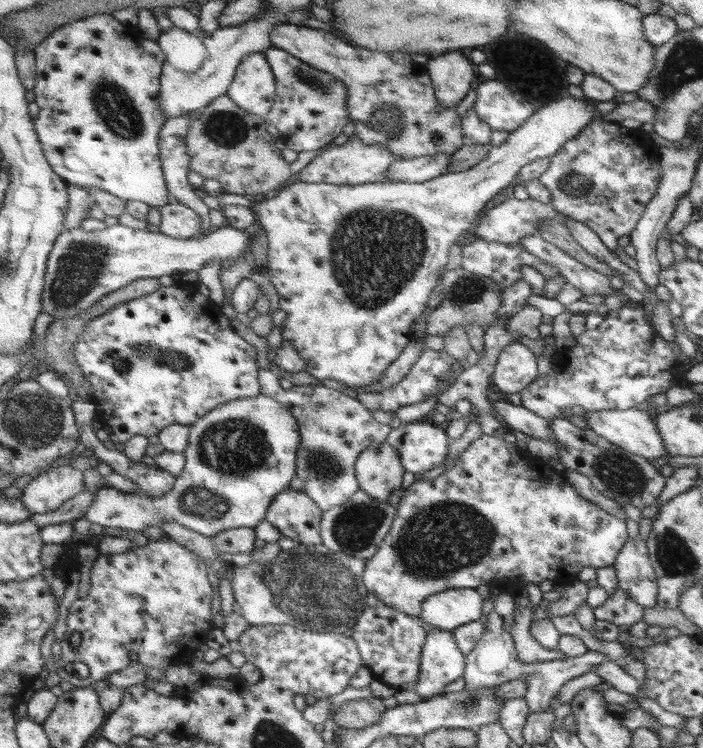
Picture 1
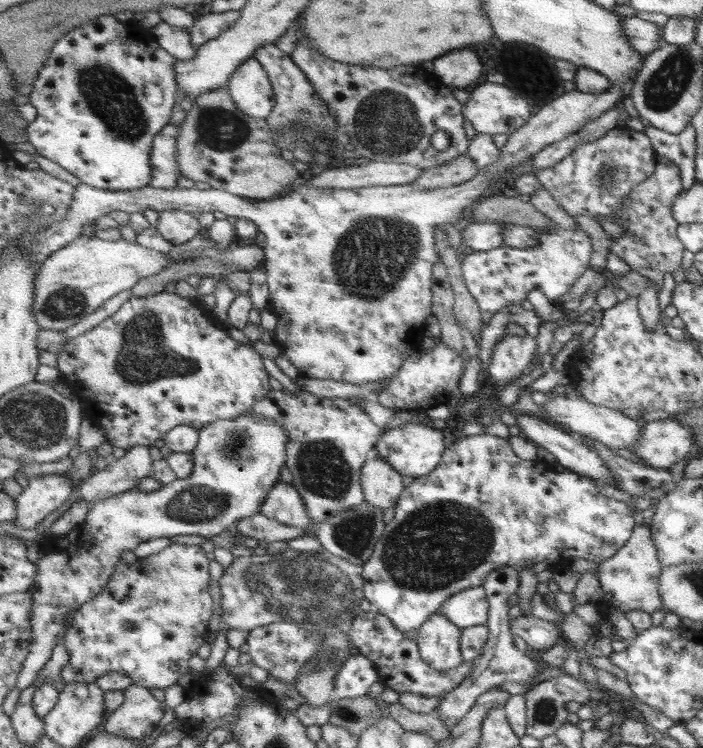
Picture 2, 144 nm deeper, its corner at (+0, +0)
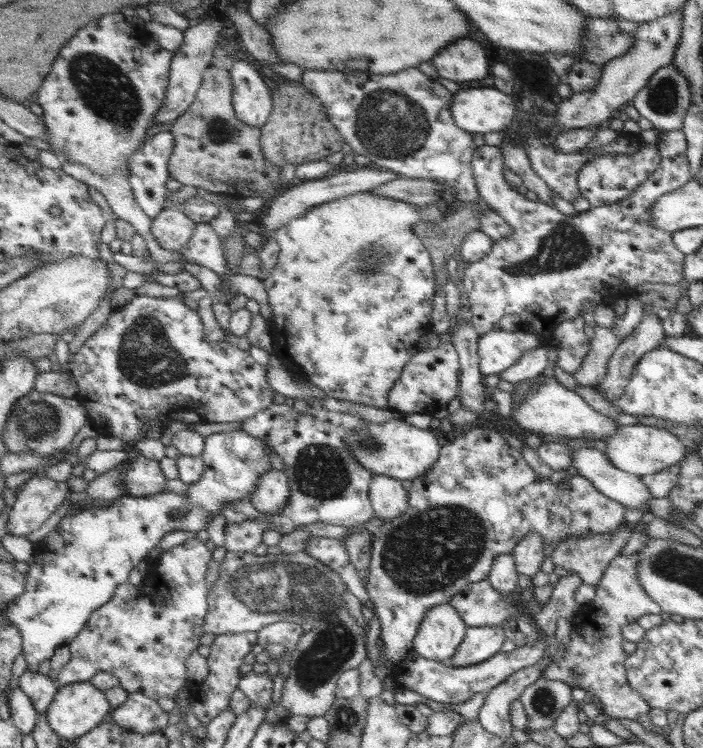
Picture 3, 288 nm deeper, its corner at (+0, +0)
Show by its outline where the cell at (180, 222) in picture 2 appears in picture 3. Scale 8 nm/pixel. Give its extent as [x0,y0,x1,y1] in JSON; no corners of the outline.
[153,208,199,250]

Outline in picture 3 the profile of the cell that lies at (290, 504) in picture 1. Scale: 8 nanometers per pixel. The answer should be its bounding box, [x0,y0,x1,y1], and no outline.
[251,470,291,516]

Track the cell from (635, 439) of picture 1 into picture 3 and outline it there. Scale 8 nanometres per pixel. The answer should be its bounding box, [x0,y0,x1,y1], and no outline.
[509,378,621,442]

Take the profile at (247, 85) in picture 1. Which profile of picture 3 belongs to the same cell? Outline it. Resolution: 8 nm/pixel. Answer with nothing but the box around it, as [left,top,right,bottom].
[229,60,275,128]

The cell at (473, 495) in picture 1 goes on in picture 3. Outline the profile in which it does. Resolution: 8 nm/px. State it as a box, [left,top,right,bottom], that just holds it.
[365,426,629,670]

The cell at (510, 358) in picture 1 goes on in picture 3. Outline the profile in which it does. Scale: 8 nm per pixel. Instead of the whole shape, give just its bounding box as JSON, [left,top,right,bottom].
[479,330,543,376]

